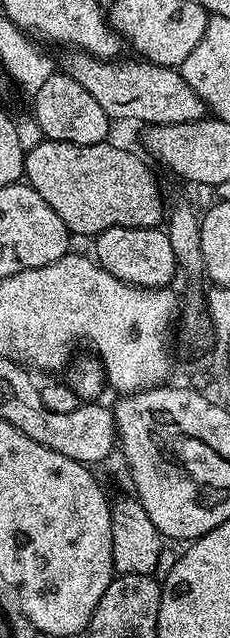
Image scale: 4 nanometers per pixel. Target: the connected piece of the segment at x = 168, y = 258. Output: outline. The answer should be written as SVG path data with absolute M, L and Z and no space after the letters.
M108 228L93 239L93 257L98 265L104 267L116 280L127 282L130 286L144 288L166 288L171 285L174 273L180 267L172 252L172 240L168 240L165 229L148 228Z

